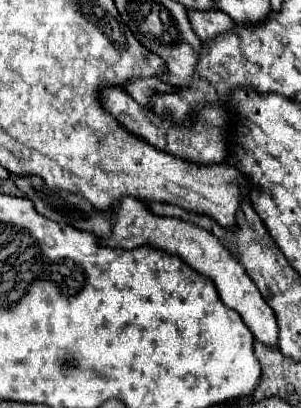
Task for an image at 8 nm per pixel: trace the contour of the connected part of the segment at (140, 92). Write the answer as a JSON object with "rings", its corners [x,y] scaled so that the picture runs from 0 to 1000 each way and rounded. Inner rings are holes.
{"rings":[[[488,189],[488,194],[435,194],[422,203],[402,208],[449,248],[462,248],[468,257],[488,257],[488,243],[515,228],[515,223],[581,223],[581,213],[548,208],[542,199],[528,199],[522,189]]]}

